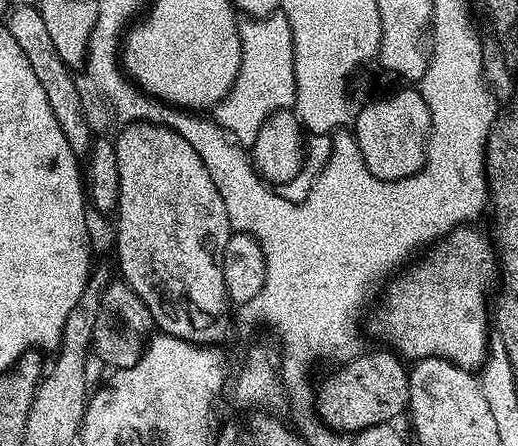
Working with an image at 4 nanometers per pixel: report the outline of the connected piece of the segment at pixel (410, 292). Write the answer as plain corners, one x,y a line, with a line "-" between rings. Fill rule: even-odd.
464,224
449,231
430,247
431,255
428,258
421,259
404,278
396,277
390,283
391,294
382,295
383,307
380,308
377,318
379,330
383,333
384,340
388,342
386,345
400,358
404,360
444,358
457,364
462,370
472,372
478,371
487,361
489,345
487,285
497,278
497,251
492,239
488,235
486,238
481,231
474,230
473,227
475,226

